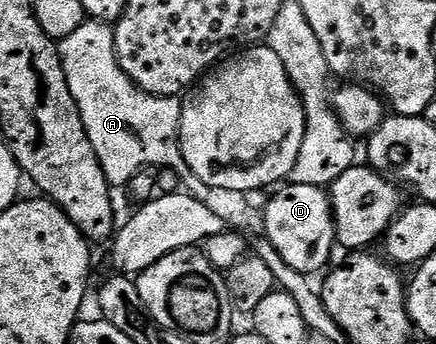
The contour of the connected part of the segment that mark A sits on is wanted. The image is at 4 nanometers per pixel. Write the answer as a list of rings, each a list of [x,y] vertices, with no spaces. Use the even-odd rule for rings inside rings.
[[[88,19],[82,27],[78,27],[78,31],[74,31],[74,35],[66,35],[66,39],[58,45],[70,95],[74,95],[74,103],[82,115],[90,147],[94,147],[94,155],[98,155],[98,163],[109,185],[113,187],[128,185],[147,165],[156,165],[155,167],[177,170],[183,188],[192,196],[203,198],[209,192],[209,187],[206,183],[202,183],[202,179],[198,179],[198,175],[194,175],[194,171],[190,171],[180,150],[181,102],[174,97],[156,97],[145,89],[139,89],[118,63],[114,47],[115,38],[111,24]]]

